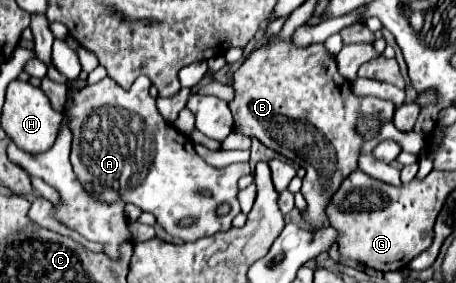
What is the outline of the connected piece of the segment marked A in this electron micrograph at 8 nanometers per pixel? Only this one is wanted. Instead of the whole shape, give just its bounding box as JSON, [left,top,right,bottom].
[68,76,250,242]

